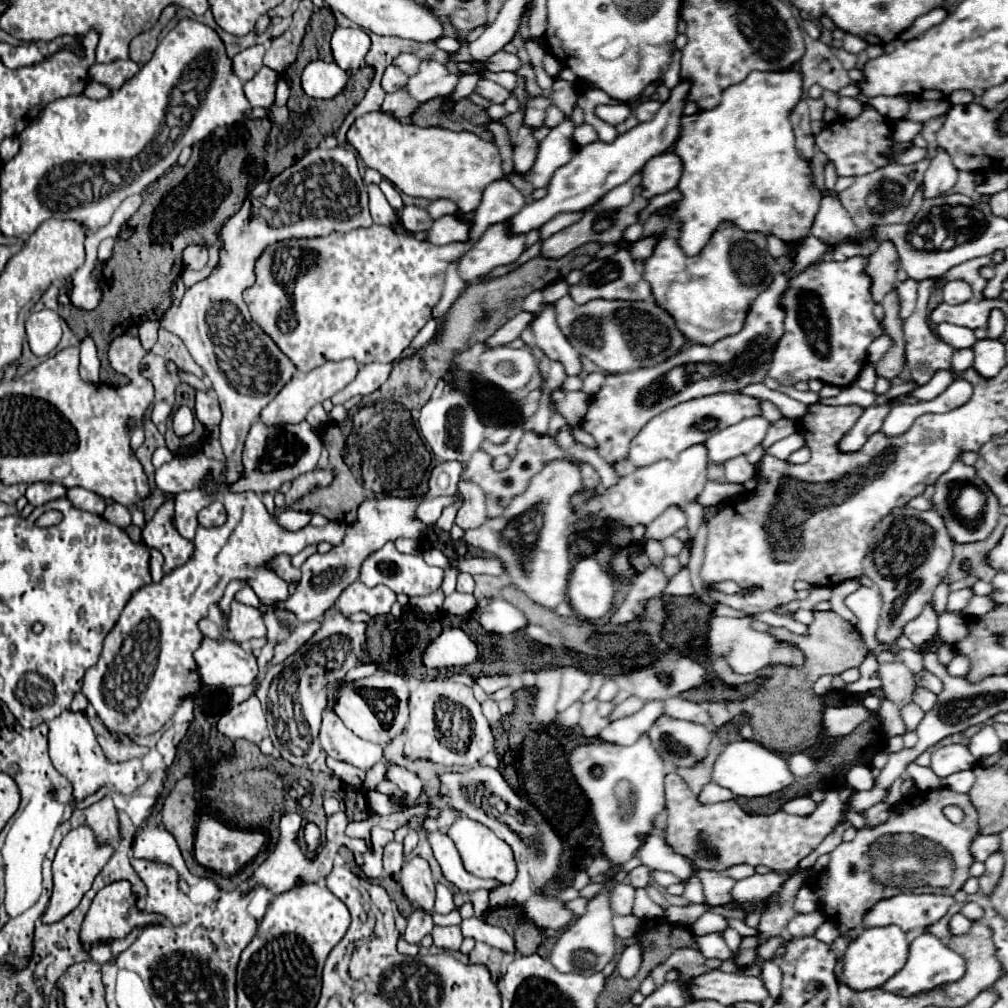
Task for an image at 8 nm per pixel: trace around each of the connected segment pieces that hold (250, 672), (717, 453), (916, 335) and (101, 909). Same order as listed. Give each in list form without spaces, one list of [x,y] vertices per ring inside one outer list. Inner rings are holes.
[[[203,636],[201,646],[193,652],[195,662],[197,662],[197,672],[201,676],[201,682],[207,686],[217,686],[217,688],[233,688],[233,686],[247,686],[253,682],[257,676],[257,660],[251,652],[243,650],[239,644],[225,640],[225,638],[209,638]]]
[[[751,416],[741,420],[739,424],[733,424],[717,434],[713,434],[709,440],[705,440],[705,446],[709,450],[711,462],[725,462],[729,458],[749,454],[759,442],[763,442],[771,422],[763,416]]]
[[[921,280],[919,282],[919,298],[917,298],[917,308],[909,316],[909,320],[903,324],[903,334],[905,334],[905,360],[907,368],[911,372],[911,380],[919,386],[927,384],[937,370],[951,370],[951,356],[953,348],[945,344],[941,338],[937,338],[927,324],[927,300],[929,300],[929,290],[933,286],[933,280]]]
[[[117,880],[117,882],[111,882],[103,890],[97,892],[97,896],[95,896],[87,916],[85,916],[83,928],[81,928],[81,942],[85,946],[93,946],[95,942],[113,942],[113,940],[125,938],[133,928],[147,926],[147,924],[151,924],[151,922],[147,918],[147,912],[141,912],[137,908],[137,902],[135,902],[135,896],[131,890],[131,882]]]

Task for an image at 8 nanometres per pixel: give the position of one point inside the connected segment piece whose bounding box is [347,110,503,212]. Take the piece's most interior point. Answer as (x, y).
(432, 163)

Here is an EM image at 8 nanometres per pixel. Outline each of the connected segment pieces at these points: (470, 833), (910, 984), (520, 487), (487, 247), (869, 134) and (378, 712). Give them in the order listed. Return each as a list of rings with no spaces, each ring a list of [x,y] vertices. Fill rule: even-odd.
[[[463,816],[453,826],[449,826],[447,836],[455,842],[459,854],[463,858],[463,864],[471,874],[475,874],[479,878],[491,878],[491,880],[497,880],[503,884],[515,880],[517,864],[513,860],[511,848],[495,832],[491,832],[487,826],[483,826],[481,822],[475,822],[475,820]]]
[[[923,932],[921,936],[917,936],[911,942],[907,964],[883,984],[883,990],[893,992],[893,994],[903,994],[903,996],[915,996],[919,992],[933,990],[941,984],[955,982],[963,976],[963,972],[965,972],[965,960],[957,952],[953,952],[941,938],[937,938],[929,932]]]
[[[525,432],[523,440],[519,442],[519,448],[517,448],[517,456],[511,464],[511,468],[503,470],[503,472],[495,472],[493,466],[491,466],[491,456],[487,452],[475,452],[473,458],[469,460],[469,464],[463,468],[463,476],[477,482],[485,494],[487,494],[487,514],[493,518],[493,516],[501,516],[503,510],[507,508],[507,504],[511,502],[513,496],[525,492],[529,480],[543,468],[545,462],[549,460],[555,460],[555,458],[563,458],[565,452],[549,438],[549,436],[537,436],[535,432]]]
[[[505,220],[503,224],[493,224],[461,256],[459,276],[465,282],[473,282],[497,266],[515,262],[523,250],[525,250],[525,234],[511,234],[509,220]]]
[[[865,104],[865,110],[855,120],[835,120],[827,124],[817,136],[815,142],[819,150],[827,156],[827,160],[833,162],[837,176],[861,176],[867,172],[873,172],[881,166],[887,166],[889,162],[881,154],[893,154],[893,152],[905,152],[909,144],[897,144],[891,138],[891,122],[883,118],[873,106]]]
[[[377,672],[373,676],[347,684],[341,690],[339,702],[335,704],[335,712],[345,722],[345,726],[351,732],[355,732],[359,738],[375,742],[375,744],[389,744],[397,734],[403,732],[409,720],[407,698],[409,698],[409,688],[403,676]]]

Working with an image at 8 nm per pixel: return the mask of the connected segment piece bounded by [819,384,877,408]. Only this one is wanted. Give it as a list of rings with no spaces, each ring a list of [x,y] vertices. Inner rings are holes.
[[[849,384],[847,388],[841,388],[841,392],[833,398],[819,398],[819,404],[831,404],[831,406],[847,406],[855,404],[861,408],[869,408],[875,404],[875,392],[865,392],[857,384]]]

